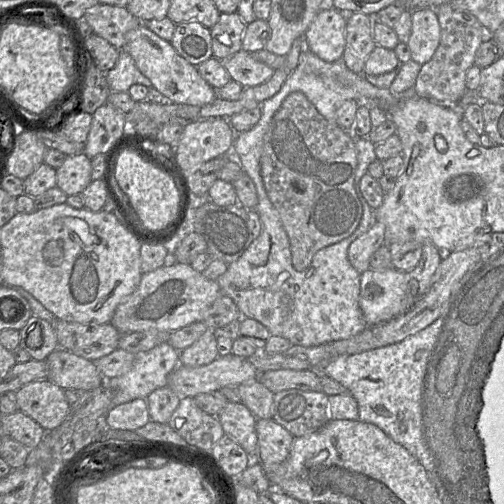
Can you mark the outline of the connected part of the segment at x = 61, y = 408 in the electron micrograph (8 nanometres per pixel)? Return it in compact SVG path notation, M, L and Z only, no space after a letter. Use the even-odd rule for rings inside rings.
M50 379L27 383L13 395L18 410L35 420L45 431L59 427L71 413L64 389Z

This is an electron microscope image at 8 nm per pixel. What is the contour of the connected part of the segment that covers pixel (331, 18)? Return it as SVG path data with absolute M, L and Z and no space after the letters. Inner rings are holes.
M325 5L304 34L305 48L326 62L342 59L347 15L331 5Z

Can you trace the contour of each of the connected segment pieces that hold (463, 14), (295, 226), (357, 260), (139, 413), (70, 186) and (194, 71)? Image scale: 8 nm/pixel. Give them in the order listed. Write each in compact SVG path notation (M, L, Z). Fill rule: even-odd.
M449 3L436 8L440 24L440 42L433 57L420 68L413 89L415 95L438 104L455 106L468 91L466 73L474 65L476 51L488 36L485 29L469 11L455 9Z
M296 91L284 100L264 137L261 175L266 193L288 235L292 264L297 271L307 269L317 251L349 237L358 227L362 205L354 183L357 164L355 141L346 130L326 120L305 94Z
M375 221L368 231L356 238L348 248L348 259L351 265L359 272L370 268L370 259L373 253L385 244L385 226Z
M145 398L111 407L102 419L105 427L135 431L150 421L148 404Z
M83 152L66 156L63 164L56 169L56 185L66 195L81 194L92 181L91 159Z
M140 23L126 33L124 49L120 50L126 50L131 55L140 72L164 95L166 101L202 106L217 98L215 89L203 79L197 67L184 59L171 42L159 37L145 23Z

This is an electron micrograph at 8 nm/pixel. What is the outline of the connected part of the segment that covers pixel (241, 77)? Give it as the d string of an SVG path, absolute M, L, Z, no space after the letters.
M243 49L220 61L222 61L231 79L245 88L265 83L275 71L270 66L258 61L252 53Z

